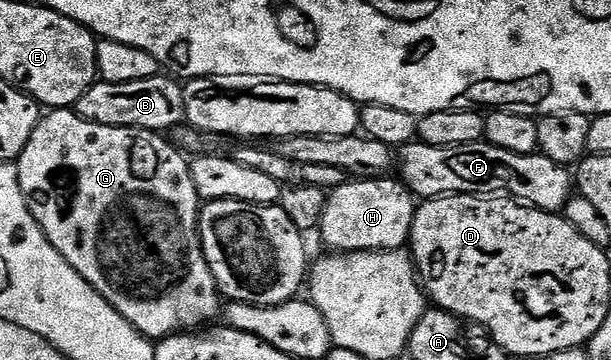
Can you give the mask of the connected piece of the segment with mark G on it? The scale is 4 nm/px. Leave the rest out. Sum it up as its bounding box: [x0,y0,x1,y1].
[16,108,222,340]

